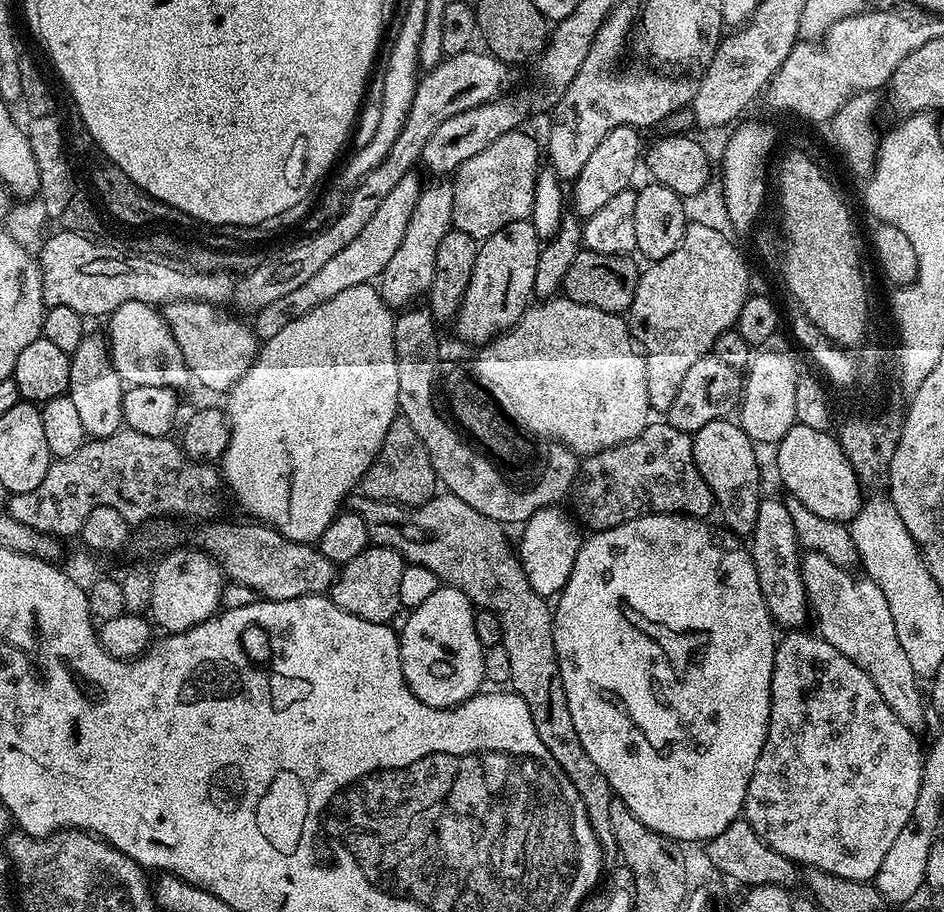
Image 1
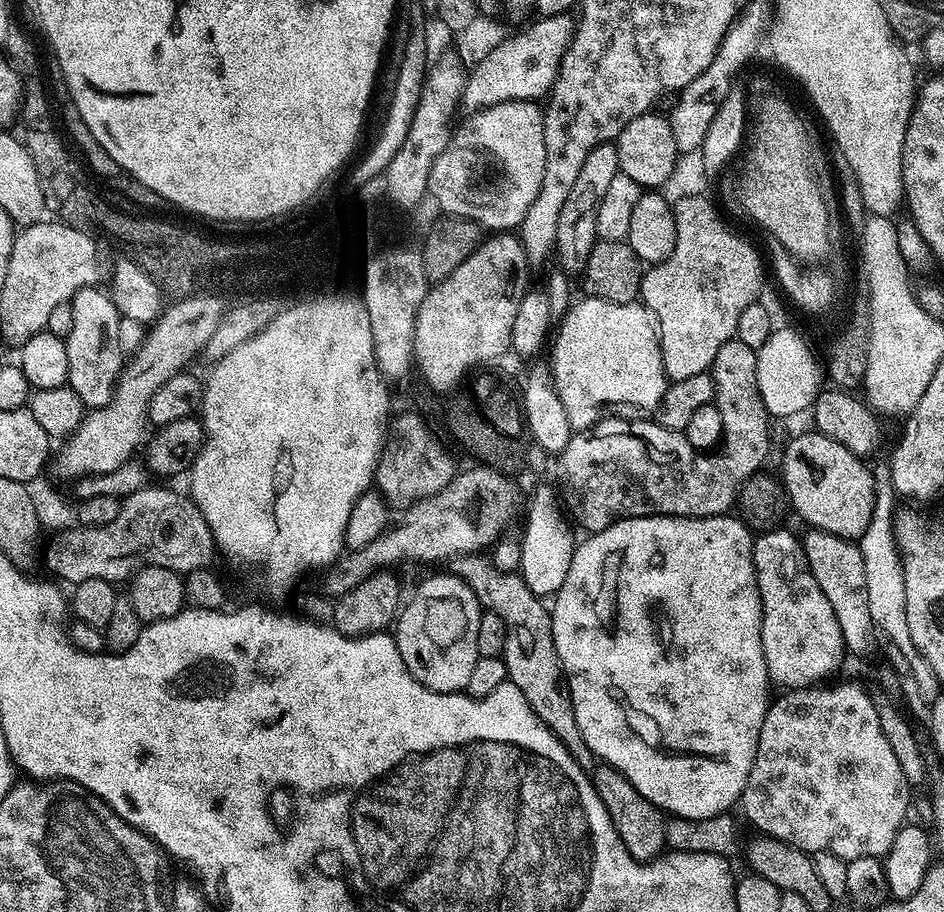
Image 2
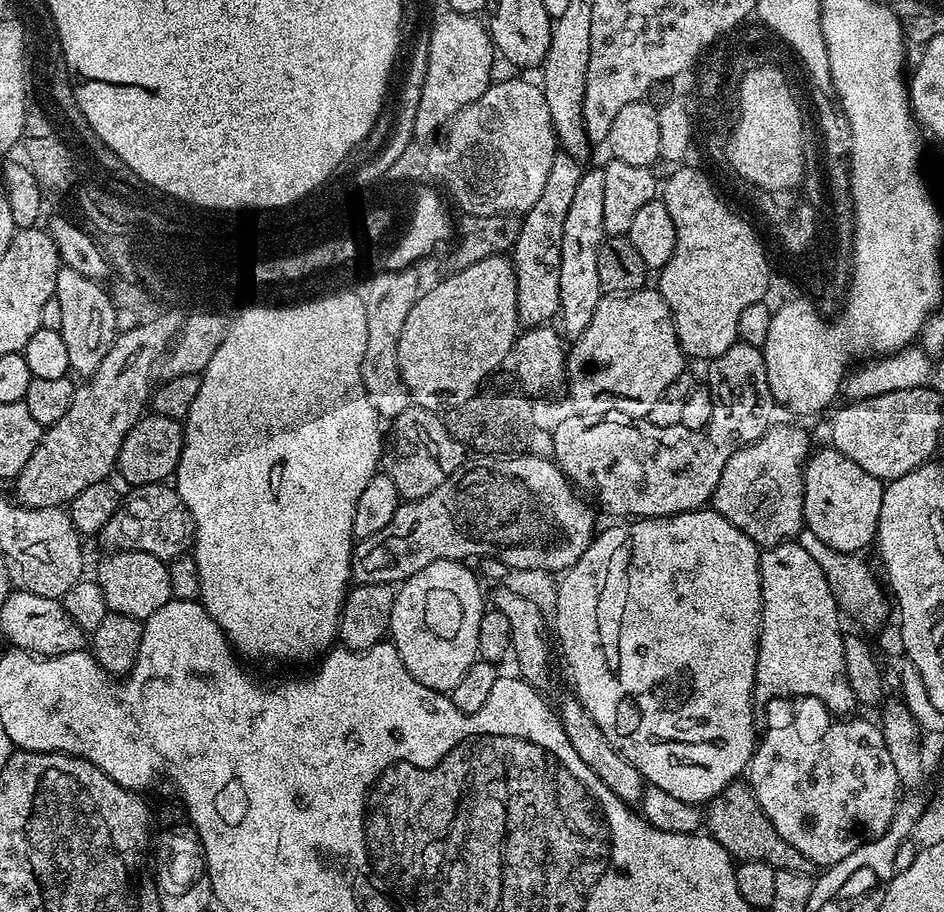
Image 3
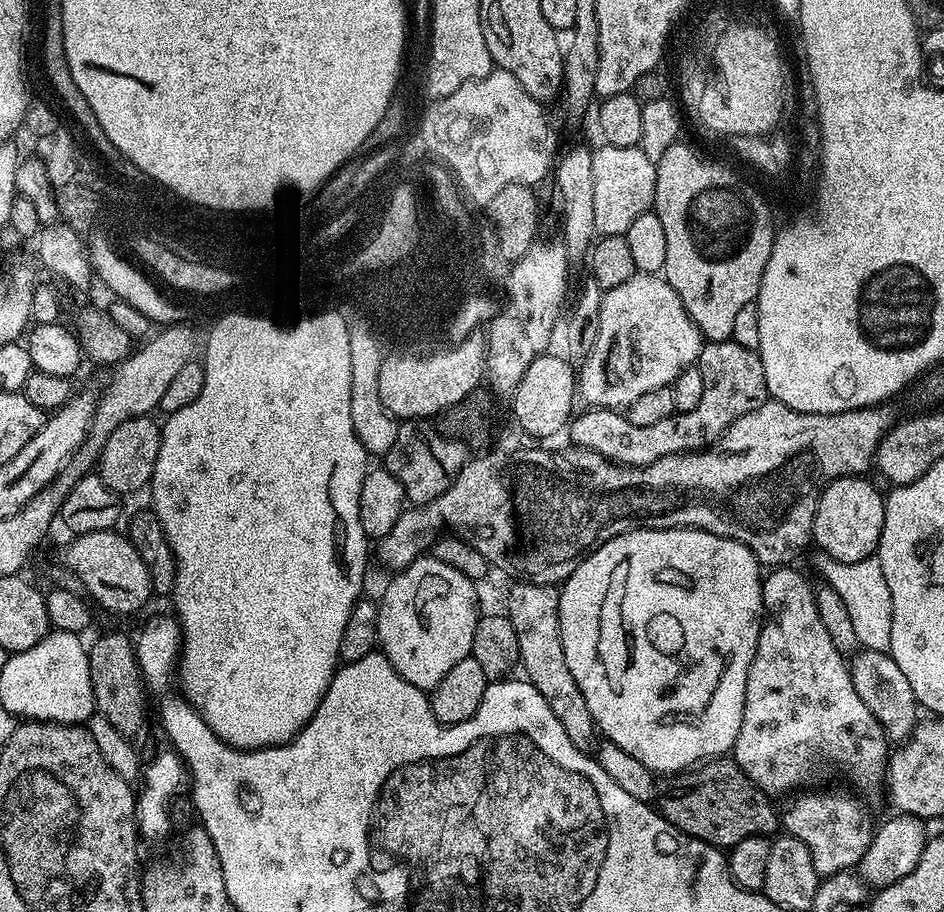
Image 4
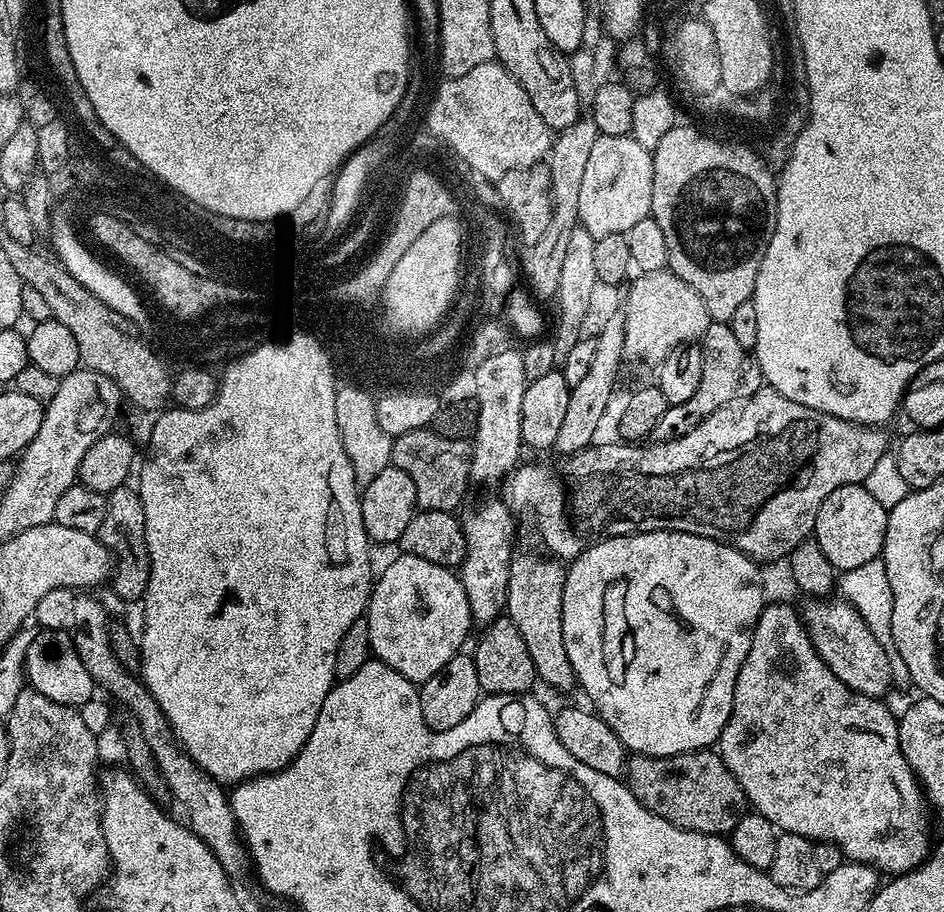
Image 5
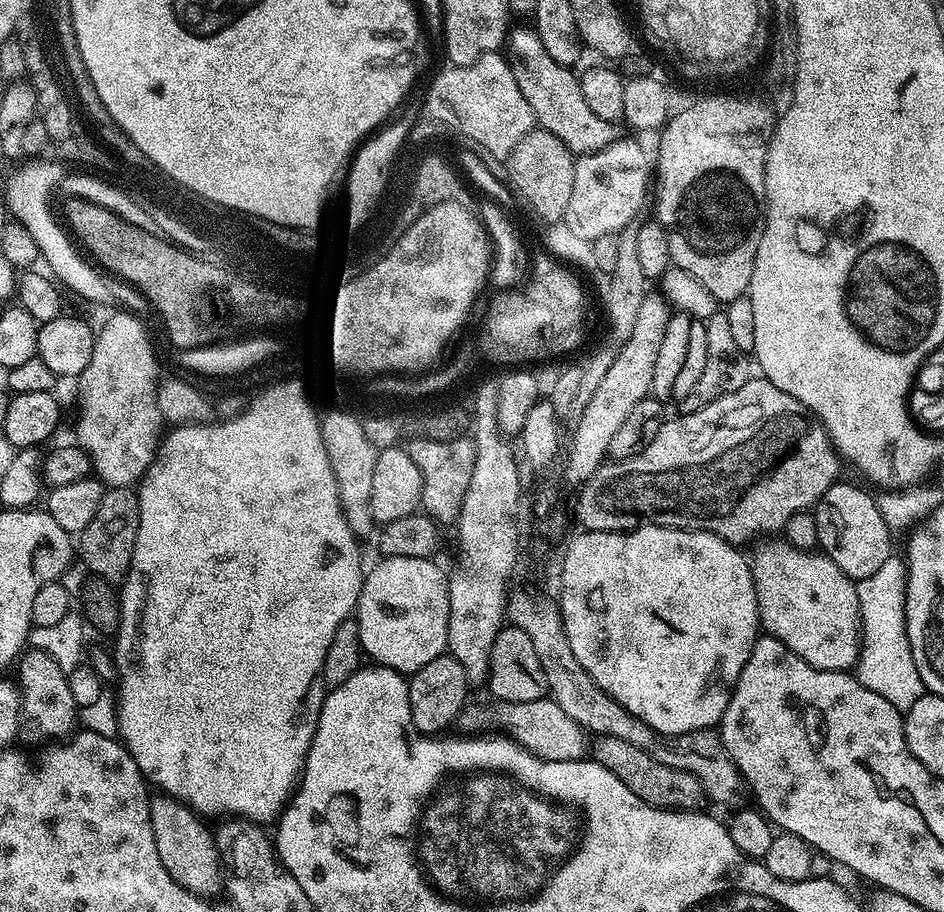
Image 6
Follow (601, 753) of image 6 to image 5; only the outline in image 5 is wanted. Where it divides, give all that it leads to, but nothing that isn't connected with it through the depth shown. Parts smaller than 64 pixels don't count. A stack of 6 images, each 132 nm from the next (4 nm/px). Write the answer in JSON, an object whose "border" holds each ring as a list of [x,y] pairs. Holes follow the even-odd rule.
{"border":[[[719,751],[683,752],[677,756],[632,754],[626,760],[626,783],[650,814],[666,818],[674,827],[707,836],[724,836],[734,830],[746,811],[744,791],[724,765]]]}

